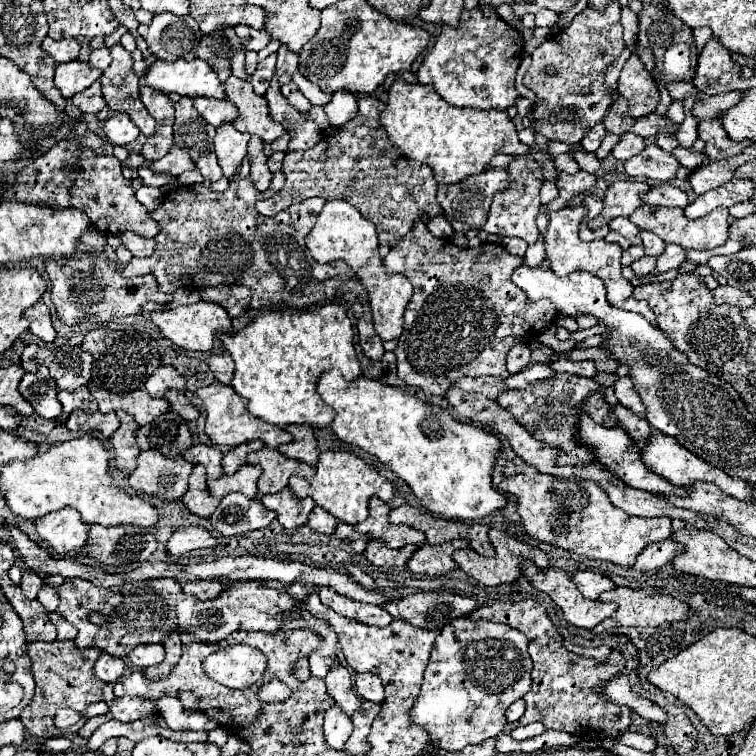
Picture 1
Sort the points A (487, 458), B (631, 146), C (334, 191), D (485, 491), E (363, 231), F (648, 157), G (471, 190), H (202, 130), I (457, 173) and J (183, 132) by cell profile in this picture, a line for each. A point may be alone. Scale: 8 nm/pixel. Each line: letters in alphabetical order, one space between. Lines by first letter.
A D
B
C
E
F
G
H J
I

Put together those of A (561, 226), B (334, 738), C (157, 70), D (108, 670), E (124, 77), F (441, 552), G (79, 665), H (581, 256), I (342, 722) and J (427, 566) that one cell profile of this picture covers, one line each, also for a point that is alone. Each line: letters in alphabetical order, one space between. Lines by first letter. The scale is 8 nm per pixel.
A H
B I
C
D
E
F J
G

